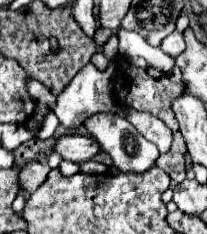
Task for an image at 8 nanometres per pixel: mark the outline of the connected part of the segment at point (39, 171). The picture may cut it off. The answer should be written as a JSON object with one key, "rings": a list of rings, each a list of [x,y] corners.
{"rings":[[[28,163],[26,167],[22,167],[20,169],[20,183],[22,183],[22,189],[26,191],[26,193],[32,193],[32,191],[36,191],[42,183],[44,183],[44,179],[48,177],[48,171],[50,171],[50,167],[48,167],[48,163]]]}

